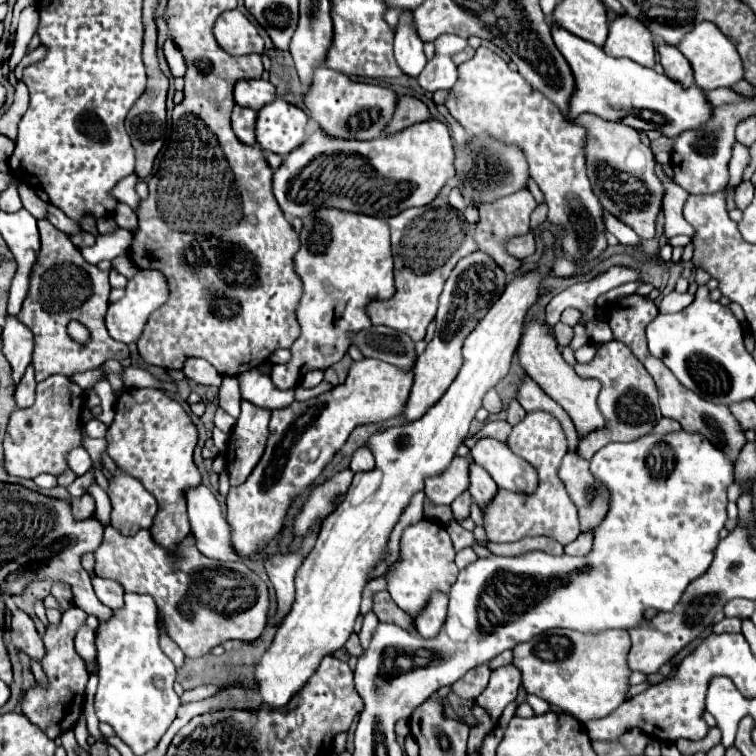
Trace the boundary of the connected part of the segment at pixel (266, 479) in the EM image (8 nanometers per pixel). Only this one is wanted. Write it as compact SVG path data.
M364 359L352 363L346 383L328 391L326 397L310 399L306 403L294 401L284 409L272 411L270 437L260 465L254 467L246 483L230 487L226 497L230 541L242 561L252 559L276 537L292 501L314 483L356 425L380 423L402 415L410 397L412 377L414 367L396 369L380 359Z

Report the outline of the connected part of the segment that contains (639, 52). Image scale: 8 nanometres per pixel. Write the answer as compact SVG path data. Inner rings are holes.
M622 15L610 23L608 39L602 49L610 57L628 57L642 67L654 67L656 63L652 33L628 15Z

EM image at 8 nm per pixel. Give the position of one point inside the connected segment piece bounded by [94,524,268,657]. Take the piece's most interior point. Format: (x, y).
(201, 602)

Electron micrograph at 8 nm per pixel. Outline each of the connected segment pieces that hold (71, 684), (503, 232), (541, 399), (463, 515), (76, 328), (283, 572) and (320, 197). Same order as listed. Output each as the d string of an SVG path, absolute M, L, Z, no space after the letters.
M70 607L62 613L62 621L58 625L48 625L48 629L44 633L46 657L42 661L42 667L48 675L50 687L44 689L44 687L36 685L30 691L26 691L26 695L22 699L22 713L34 725L38 725L50 739L56 739L64 731L70 731L76 725L82 705L84 705L84 689L88 683L88 671L86 671L82 657L76 653L76 649L72 645L72 637L76 635L76 629L80 629L80 625L86 621L86 617L88 615L80 613L80 609Z
M520 189L508 197L500 197L492 203L480 205L480 219L478 223L474 223L474 239L478 243L478 249L488 253L506 273L512 273L520 267L520 261L506 251L506 245L512 237L520 237L530 231L530 213L534 207L536 201L528 189Z
M526 379L516 398L526 412L546 411L546 413L554 415L560 421L564 435L568 439L568 453L572 453L572 449L576 449L578 433L576 433L576 427L572 425L572 419L568 417L568 413L564 413L564 409L560 409L560 405L556 405L556 401L552 401L552 397L544 395L540 385L536 385L532 379Z
M464 491L458 499L454 499L454 503L450 505L452 513L454 513L454 521L460 523L460 521L468 519L468 515L470 515L470 503L472 503L472 499L470 499L468 491Z
M72 321L68 325L68 333L72 335L72 339L76 339L78 343L88 343L90 337L88 337L88 329L84 329L84 325L80 325L80 321Z
M318 523L314 524L311 530L316 531L307 533L298 551L288 553L288 555L278 553L266 561L266 571L276 589L276 597L278 597L278 613L272 621L282 621L294 603L294 573L302 564L302 559L314 546L318 528Z
M430 119L416 123L392 135L384 135L372 141L352 141L340 137L328 137L320 127L288 157L284 157L280 169L274 173L274 197L290 217L308 217L320 207L336 207L352 213L364 213L380 219L390 219L410 207L428 205L448 179L454 177L454 145L448 127L442 121Z

